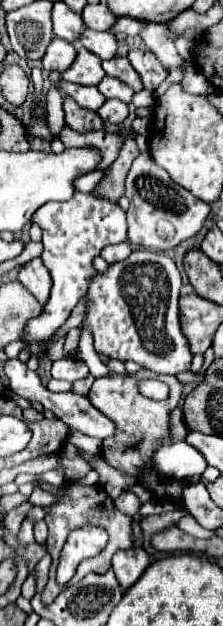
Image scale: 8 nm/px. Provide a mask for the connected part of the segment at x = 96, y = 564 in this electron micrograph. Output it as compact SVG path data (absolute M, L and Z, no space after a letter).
M70 481L66 485L60 485L60 491L62 495L56 497L56 503L52 505L46 505L42 507L46 511L46 525L48 525L48 541L46 541L46 549L52 557L52 567L50 567L50 579L42 591L42 603L44 605L50 605L56 595L60 593L60 585L56 583L56 565L58 565L58 557L60 557L60 549L68 537L68 533L76 527L82 527L84 523L92 523L92 525L98 525L98 527L104 527L110 535L110 541L108 545L104 547L104 551L94 557L94 559L86 559L82 561L82 571L78 571L78 575L72 579L72 583L76 583L78 579L86 577L88 573L106 573L110 569L110 561L112 561L112 555L120 549L130 549L134 543L132 543L132 517L130 515L124 515L122 511L116 509L114 505L114 499L106 493L106 489L102 485L82 485L82 483L76 483L76 481Z

